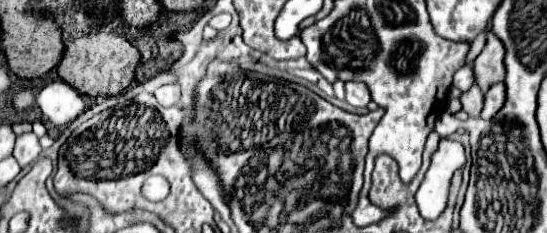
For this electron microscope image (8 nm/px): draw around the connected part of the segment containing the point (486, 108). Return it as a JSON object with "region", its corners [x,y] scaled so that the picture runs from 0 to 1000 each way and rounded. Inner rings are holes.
{"region":[[[901,361],[890,395],[887,395],[887,438],[883,438],[883,506],[901,506],[901,489],[920,455],[923,438],[923,361]]]}

